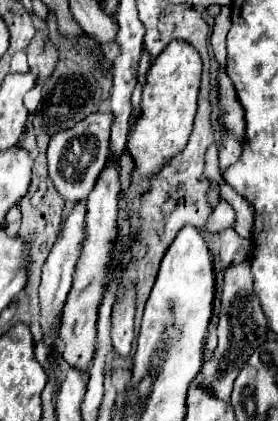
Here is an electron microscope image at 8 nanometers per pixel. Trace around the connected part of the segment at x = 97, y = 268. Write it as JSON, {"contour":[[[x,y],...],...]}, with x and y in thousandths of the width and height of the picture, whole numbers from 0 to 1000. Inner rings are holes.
{"contour":[[[388,368],[381,397],[367,401],[331,458],[317,463],[317,515],[309,515],[309,572],[288,601],[288,620],[273,625],[266,677],[245,701],[230,729],[230,758],[216,767],[216,810],[223,810],[223,848],[245,867],[288,881],[317,881],[324,857],[345,834],[345,753],[353,724],[374,696],[374,653],[388,653],[388,601],[403,587],[403,568],[417,563],[417,520],[424,520],[424,458],[432,458],[432,373]]]}

